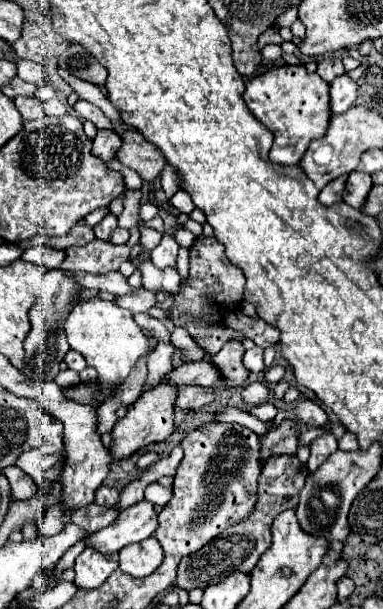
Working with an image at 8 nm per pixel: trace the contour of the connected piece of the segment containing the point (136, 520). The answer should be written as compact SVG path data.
M142 500L134 506L130 506L122 516L116 520L116 524L110 524L90 536L86 536L86 546L96 548L102 554L118 554L120 548L142 542L154 534L158 526L156 512L150 502Z

